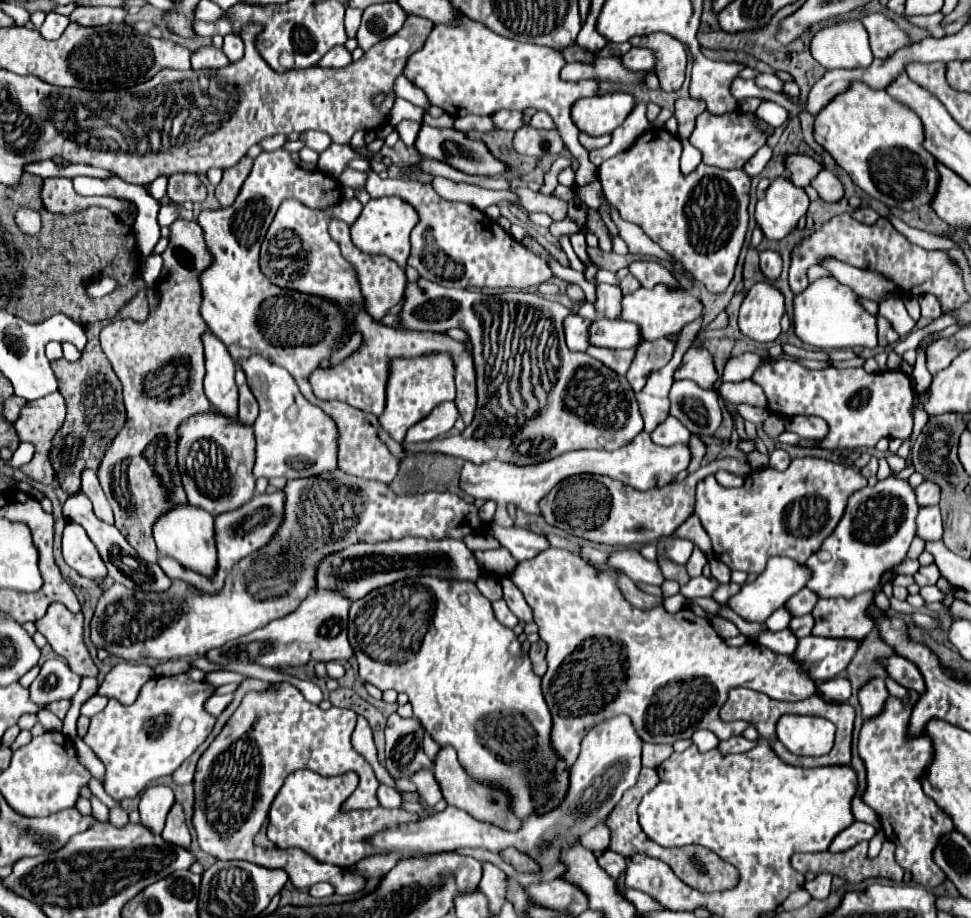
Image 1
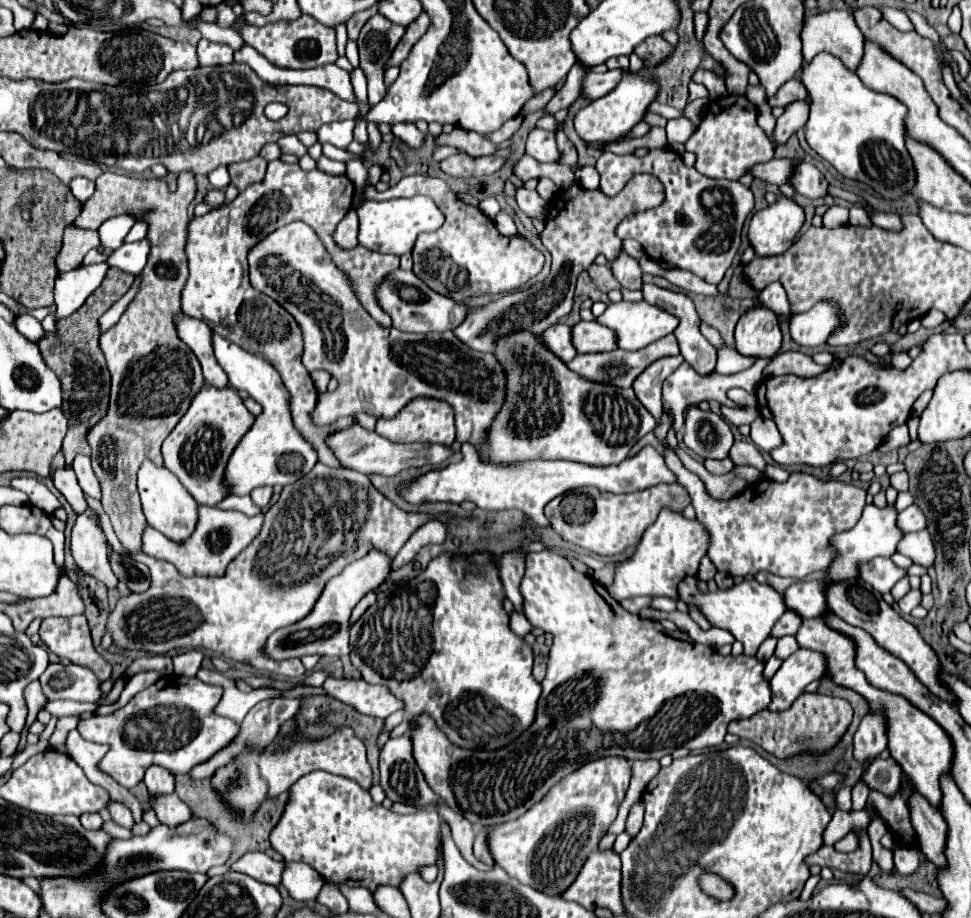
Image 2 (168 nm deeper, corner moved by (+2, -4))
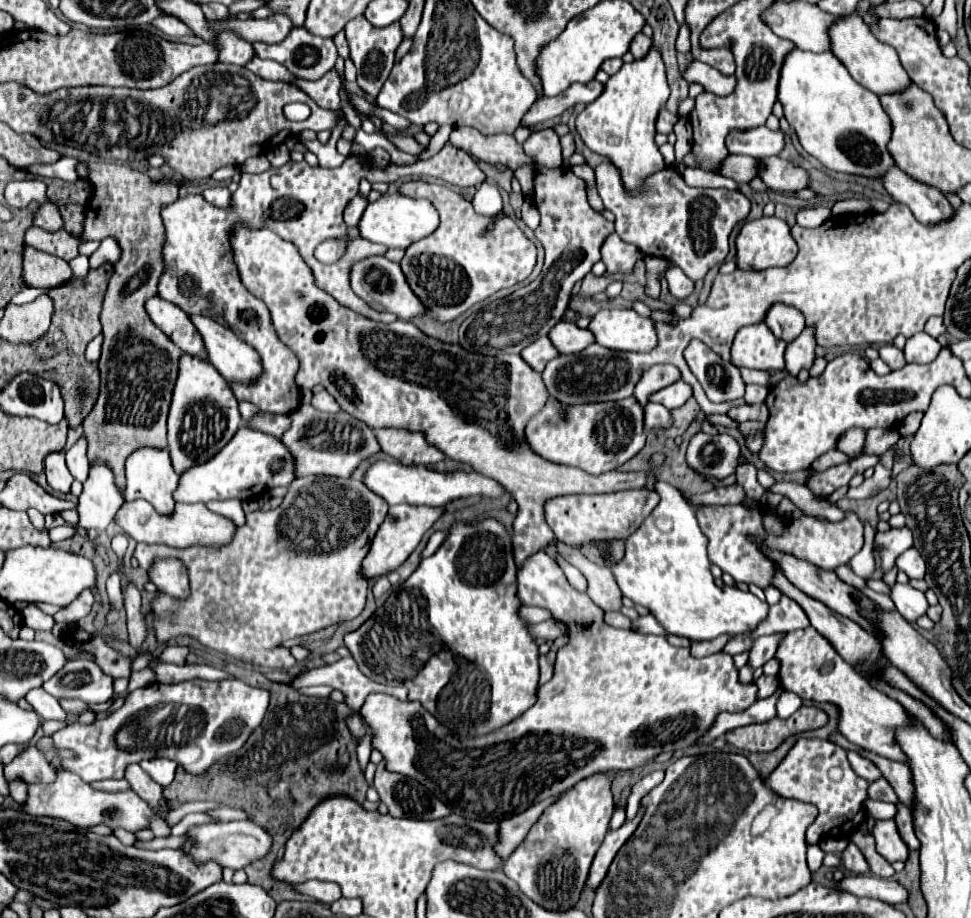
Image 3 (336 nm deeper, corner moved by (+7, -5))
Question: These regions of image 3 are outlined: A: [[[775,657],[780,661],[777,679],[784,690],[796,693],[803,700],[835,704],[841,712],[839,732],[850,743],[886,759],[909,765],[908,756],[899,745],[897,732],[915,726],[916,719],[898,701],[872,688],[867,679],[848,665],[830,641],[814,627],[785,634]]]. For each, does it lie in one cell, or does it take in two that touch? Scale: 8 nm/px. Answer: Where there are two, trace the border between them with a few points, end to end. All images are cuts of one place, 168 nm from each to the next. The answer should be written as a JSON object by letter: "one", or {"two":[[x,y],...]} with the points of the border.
{"A":"one"}

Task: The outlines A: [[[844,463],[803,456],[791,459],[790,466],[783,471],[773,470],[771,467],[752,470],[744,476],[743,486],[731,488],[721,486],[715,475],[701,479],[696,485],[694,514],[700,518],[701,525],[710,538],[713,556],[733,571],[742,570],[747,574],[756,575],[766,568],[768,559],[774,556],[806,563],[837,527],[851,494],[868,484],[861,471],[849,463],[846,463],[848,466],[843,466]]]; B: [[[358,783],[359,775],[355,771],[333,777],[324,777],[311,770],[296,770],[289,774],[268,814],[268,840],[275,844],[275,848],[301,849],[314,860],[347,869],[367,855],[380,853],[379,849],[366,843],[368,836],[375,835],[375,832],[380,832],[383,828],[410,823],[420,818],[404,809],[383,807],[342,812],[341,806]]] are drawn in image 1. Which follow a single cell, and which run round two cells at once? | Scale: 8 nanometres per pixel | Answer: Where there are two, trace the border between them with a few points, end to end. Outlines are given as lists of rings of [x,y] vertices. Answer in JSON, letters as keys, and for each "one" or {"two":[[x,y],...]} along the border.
{"A":"one","B":"one"}

